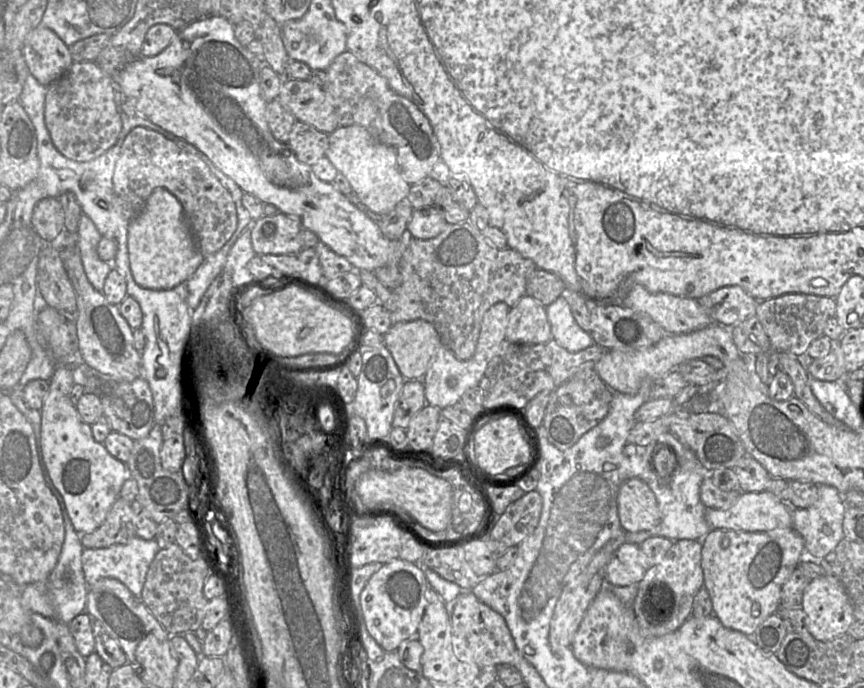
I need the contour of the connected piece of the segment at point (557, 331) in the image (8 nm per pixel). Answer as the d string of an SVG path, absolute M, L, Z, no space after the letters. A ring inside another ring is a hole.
M564 296L546 306L552 339L570 352L578 352L594 344L590 332L583 330L573 317Z

